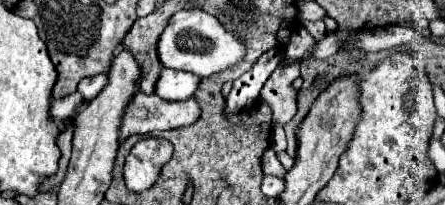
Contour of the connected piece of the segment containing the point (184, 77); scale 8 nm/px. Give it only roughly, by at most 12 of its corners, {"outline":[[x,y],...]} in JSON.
{"outline":[[161,70],[155,94],[169,102],[189,100],[199,76]]}

